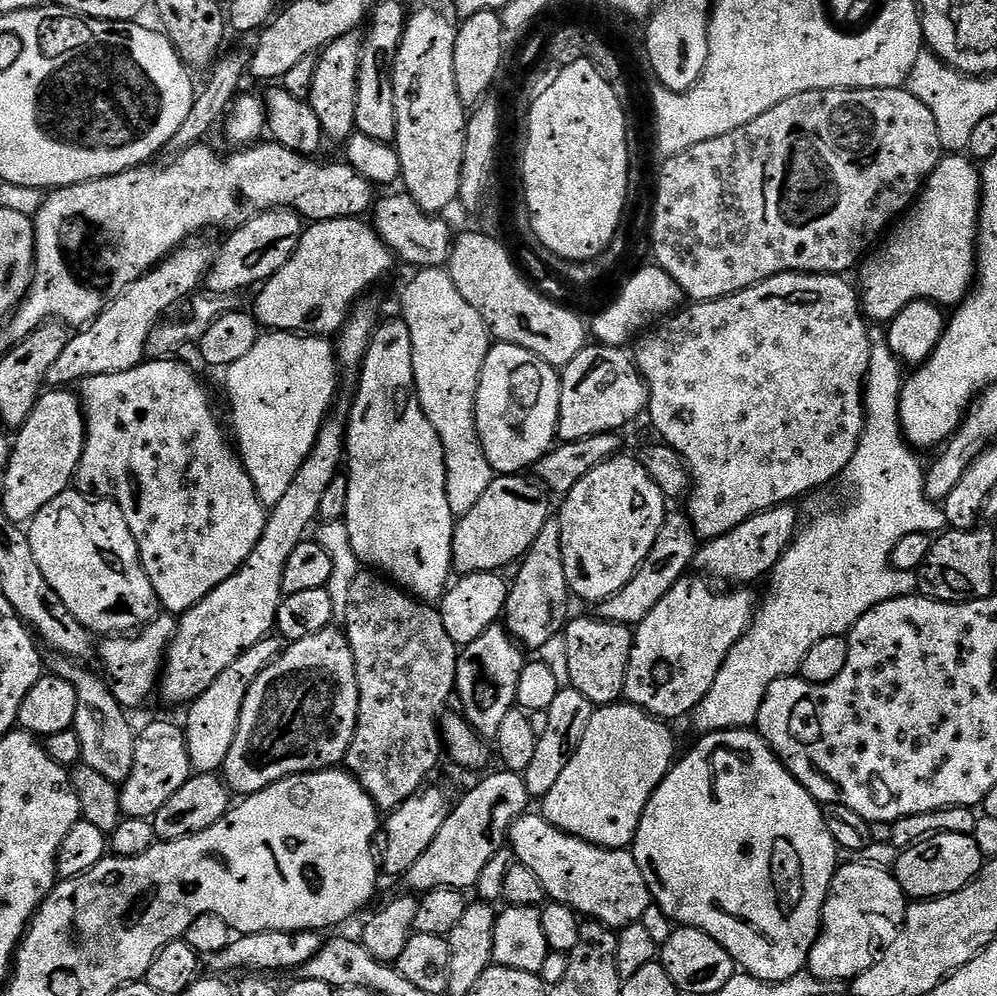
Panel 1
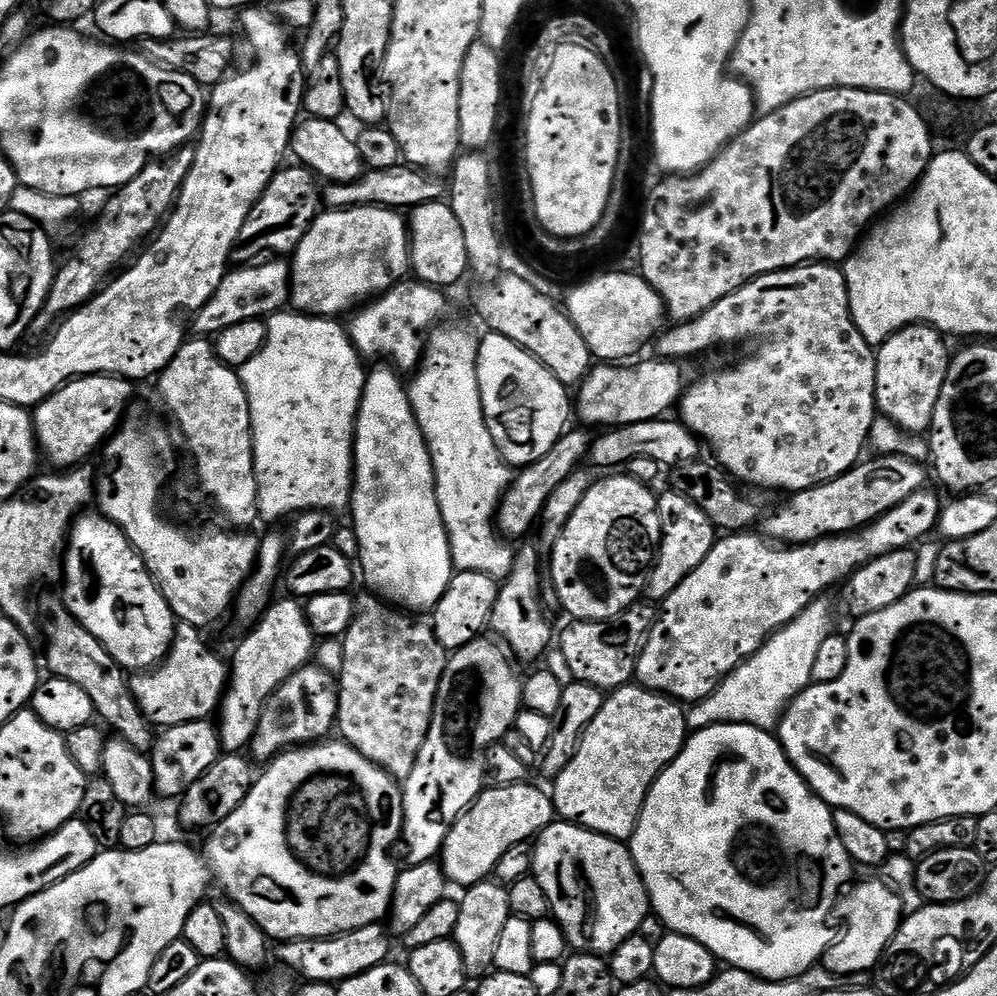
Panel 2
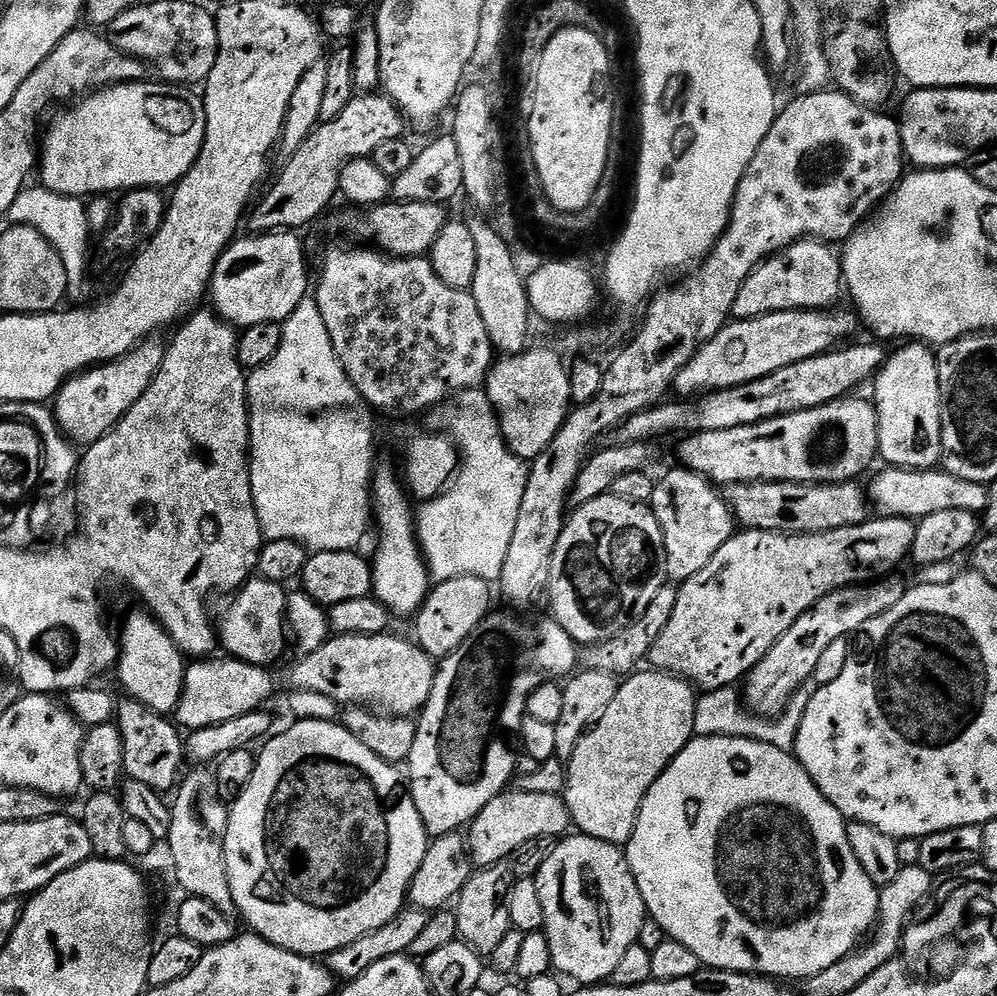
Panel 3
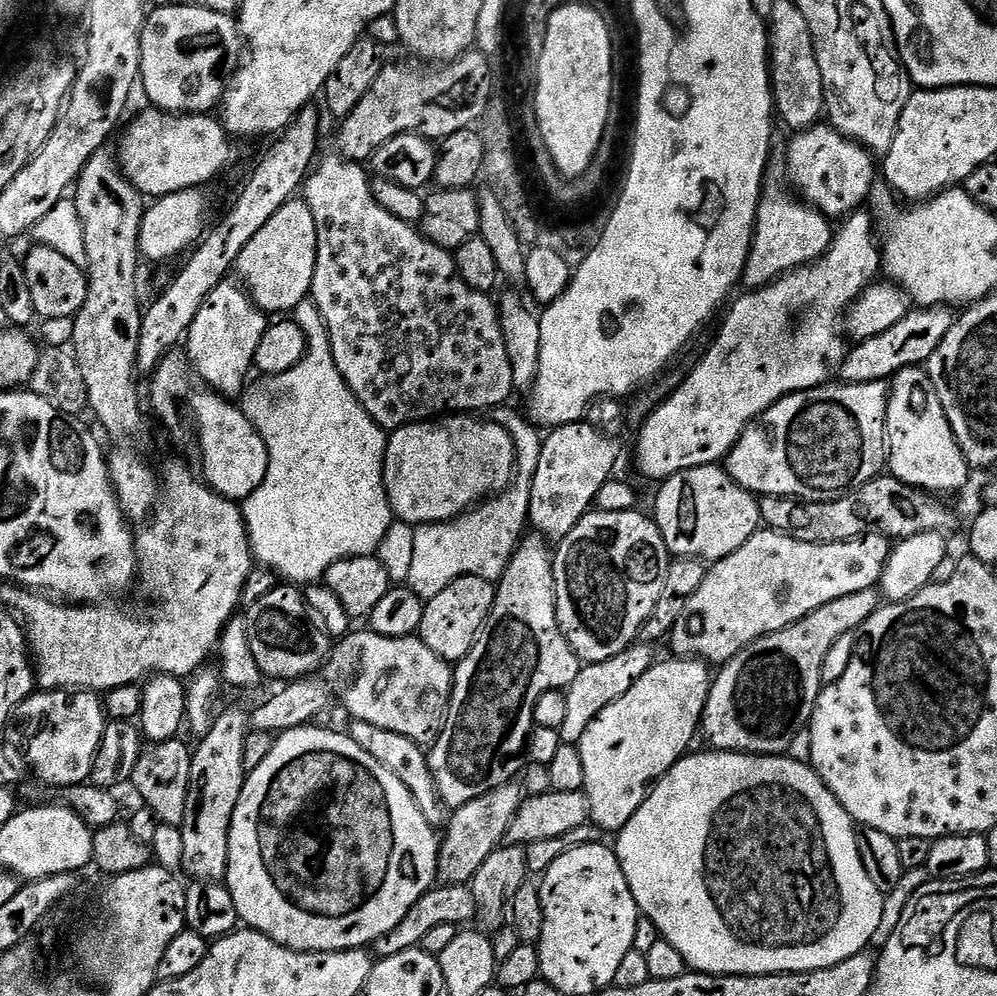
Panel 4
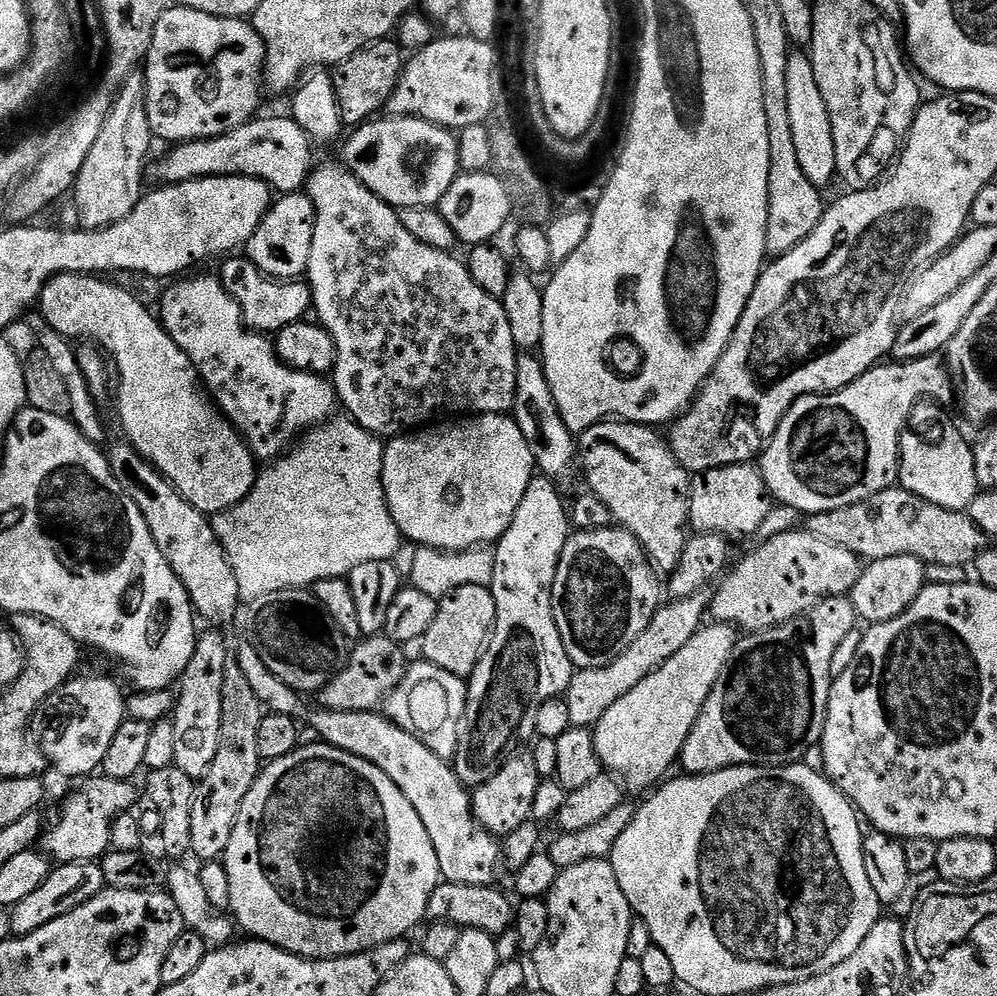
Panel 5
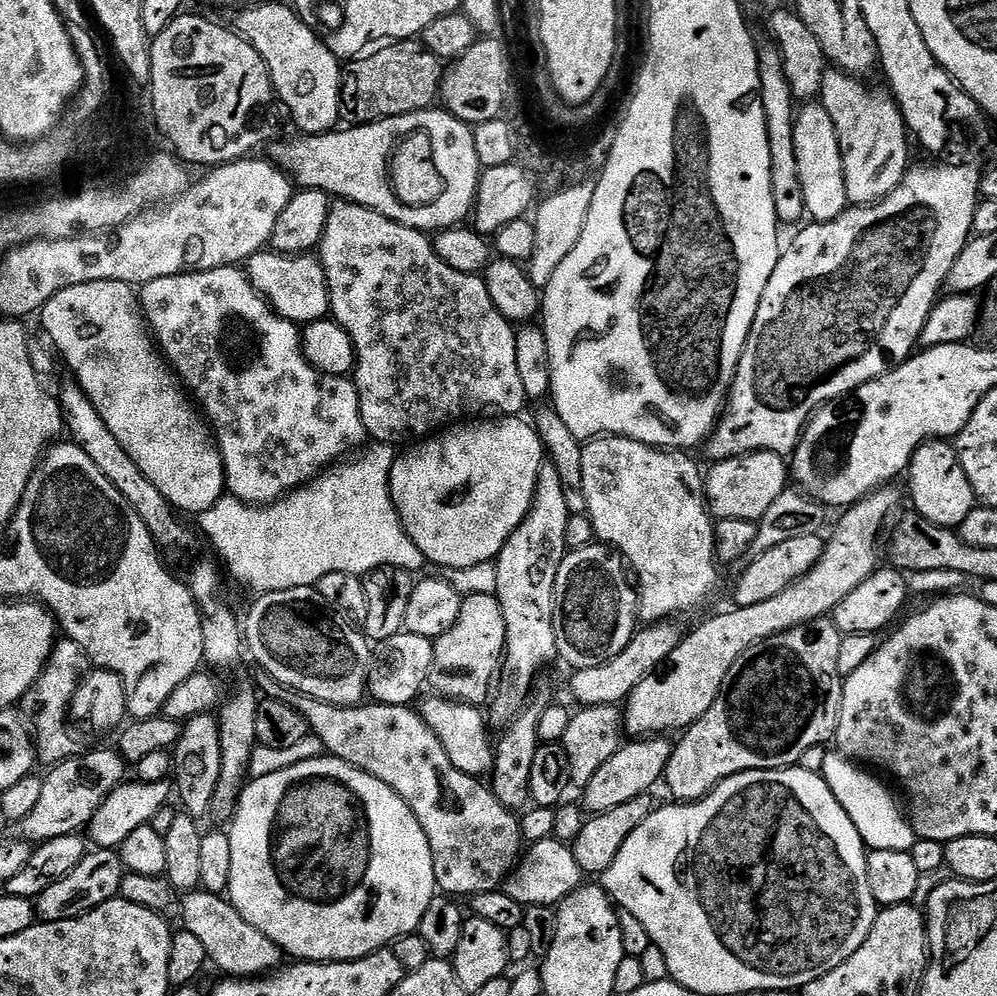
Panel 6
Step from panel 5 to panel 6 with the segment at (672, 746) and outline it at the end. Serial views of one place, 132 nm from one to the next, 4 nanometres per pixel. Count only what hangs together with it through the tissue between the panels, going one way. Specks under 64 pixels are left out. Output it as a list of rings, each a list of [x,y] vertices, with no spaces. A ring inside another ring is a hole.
[[[892,486],[877,488],[865,500],[859,500],[847,509],[836,524],[832,540],[830,536],[825,543],[819,562],[801,580],[795,580],[789,588],[782,590],[782,594],[767,602],[758,602],[758,606],[733,607],[732,612],[720,612],[713,620],[698,625],[689,636],[687,633],[674,654],[670,654],[663,671],[638,682],[636,689],[628,695],[622,708],[622,724],[627,735],[629,732],[632,738],[651,738],[657,734],[672,734],[668,732],[675,728],[687,730],[710,710],[730,666],[738,662],[738,654],[746,654],[750,646],[774,638],[774,634],[782,634],[811,620],[823,620],[835,612],[838,602],[842,602],[854,586],[862,586],[862,582],[878,570],[880,556],[882,560],[880,531],[888,515],[900,504],[900,496],[894,489]]]

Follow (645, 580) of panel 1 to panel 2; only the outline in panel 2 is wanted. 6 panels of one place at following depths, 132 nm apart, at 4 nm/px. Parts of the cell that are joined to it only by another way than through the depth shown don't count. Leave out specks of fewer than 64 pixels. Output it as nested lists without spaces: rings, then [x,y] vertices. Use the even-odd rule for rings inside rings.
[[[671,490],[665,492],[665,496],[661,495],[658,500],[660,546],[656,563],[648,574],[646,589],[647,599],[652,602],[663,602],[699,566],[702,558],[710,554],[718,539],[718,529],[706,514],[702,514],[702,510],[698,510],[698,506],[694,506],[694,502],[690,502],[690,498]]]

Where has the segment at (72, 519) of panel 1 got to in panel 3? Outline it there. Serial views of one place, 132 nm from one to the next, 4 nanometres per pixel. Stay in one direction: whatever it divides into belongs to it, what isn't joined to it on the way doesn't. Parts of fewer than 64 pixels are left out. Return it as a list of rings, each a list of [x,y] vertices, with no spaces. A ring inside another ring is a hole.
[[[139,611],[130,613],[124,629],[118,632],[120,659],[114,669],[115,675],[120,675],[120,684],[128,691],[125,693],[142,702],[142,706],[161,714],[175,713],[184,689],[186,657],[151,612]]]

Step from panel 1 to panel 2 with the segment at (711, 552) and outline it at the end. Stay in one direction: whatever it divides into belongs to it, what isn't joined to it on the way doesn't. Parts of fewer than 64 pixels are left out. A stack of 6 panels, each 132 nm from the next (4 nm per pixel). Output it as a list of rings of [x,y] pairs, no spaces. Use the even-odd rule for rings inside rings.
[[[884,454],[880,460],[868,460],[855,464],[846,474],[834,478],[825,484],[819,484],[813,488],[807,488],[795,493],[776,513],[765,515],[762,520],[762,532],[769,541],[783,542],[788,546],[812,544],[815,540],[822,540],[826,536],[842,536],[857,530],[863,530],[867,524],[873,524],[880,516],[884,516],[890,510],[894,510],[910,494],[921,491],[928,480],[924,473],[923,463],[908,459],[904,454]]]

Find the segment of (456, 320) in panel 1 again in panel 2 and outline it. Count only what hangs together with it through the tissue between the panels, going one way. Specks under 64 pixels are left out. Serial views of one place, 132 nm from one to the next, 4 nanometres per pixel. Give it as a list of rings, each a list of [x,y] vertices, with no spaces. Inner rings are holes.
[[[447,324],[433,328],[427,337],[420,366],[411,377],[412,384],[410,380],[407,385],[408,401],[412,404],[418,426],[428,444],[438,494],[438,510],[442,510],[442,522],[446,526],[452,551],[453,569],[456,572],[481,572],[502,582],[512,569],[514,552],[508,549],[509,541],[498,531],[498,513],[500,500],[512,485],[514,468],[498,450],[484,417],[478,382],[480,341],[466,329],[456,324]]]

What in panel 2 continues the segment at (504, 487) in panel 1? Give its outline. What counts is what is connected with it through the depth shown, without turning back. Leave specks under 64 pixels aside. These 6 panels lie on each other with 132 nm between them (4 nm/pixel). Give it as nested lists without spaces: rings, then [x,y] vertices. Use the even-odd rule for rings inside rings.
[[[573,427],[565,431],[560,441],[546,453],[541,460],[521,467],[515,473],[512,485],[508,488],[508,493],[500,500],[500,510],[498,513],[498,528],[505,537],[524,536],[528,531],[537,527],[541,514],[546,506],[546,498],[554,494],[555,488],[561,484],[565,478],[570,478],[570,474],[581,467],[580,459],[583,461],[592,448],[594,439],[593,433],[583,427]]]

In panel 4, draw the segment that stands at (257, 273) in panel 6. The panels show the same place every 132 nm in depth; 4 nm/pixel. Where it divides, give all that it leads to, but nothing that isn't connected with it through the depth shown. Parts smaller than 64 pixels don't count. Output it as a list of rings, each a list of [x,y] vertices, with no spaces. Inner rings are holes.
[[[235,279],[214,286],[206,294],[206,302],[202,302],[202,310],[198,310],[186,337],[186,355],[197,377],[222,396],[239,397],[249,383],[248,368],[250,372],[258,342],[266,334],[269,323],[269,317],[252,303],[252,297]]]

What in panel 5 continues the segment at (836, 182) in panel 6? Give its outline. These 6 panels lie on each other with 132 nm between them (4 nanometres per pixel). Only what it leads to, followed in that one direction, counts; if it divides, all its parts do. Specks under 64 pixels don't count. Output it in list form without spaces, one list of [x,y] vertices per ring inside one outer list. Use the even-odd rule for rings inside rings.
[[[796,50],[789,55],[786,62],[786,95],[790,106],[790,127],[794,133],[794,146],[802,174],[810,178],[814,187],[827,189],[827,184],[837,179],[834,130],[830,126],[830,110],[826,110],[822,90],[818,90],[818,81],[814,78],[812,57],[807,51]]]

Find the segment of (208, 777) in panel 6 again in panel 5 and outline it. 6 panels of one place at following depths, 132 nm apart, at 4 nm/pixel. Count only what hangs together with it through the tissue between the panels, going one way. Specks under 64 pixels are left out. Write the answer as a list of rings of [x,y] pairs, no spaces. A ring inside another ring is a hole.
[[[208,628],[197,637],[194,654],[187,663],[186,670],[178,681],[178,689],[173,707],[174,726],[174,766],[188,777],[199,780],[210,768],[218,752],[218,738],[222,724],[222,687],[225,671],[229,666],[228,648],[221,632]]]

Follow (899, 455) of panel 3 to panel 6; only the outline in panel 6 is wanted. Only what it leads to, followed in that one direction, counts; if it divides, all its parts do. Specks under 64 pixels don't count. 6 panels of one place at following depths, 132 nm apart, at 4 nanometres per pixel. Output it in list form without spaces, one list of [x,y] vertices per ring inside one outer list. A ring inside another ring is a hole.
[[[947,439],[925,440],[916,447],[912,461],[908,464],[907,480],[908,488],[912,491],[911,507],[922,518],[943,528],[959,529],[966,514],[970,514],[970,510],[977,507],[978,501],[970,486],[970,478],[966,478],[956,457],[955,447]]]

